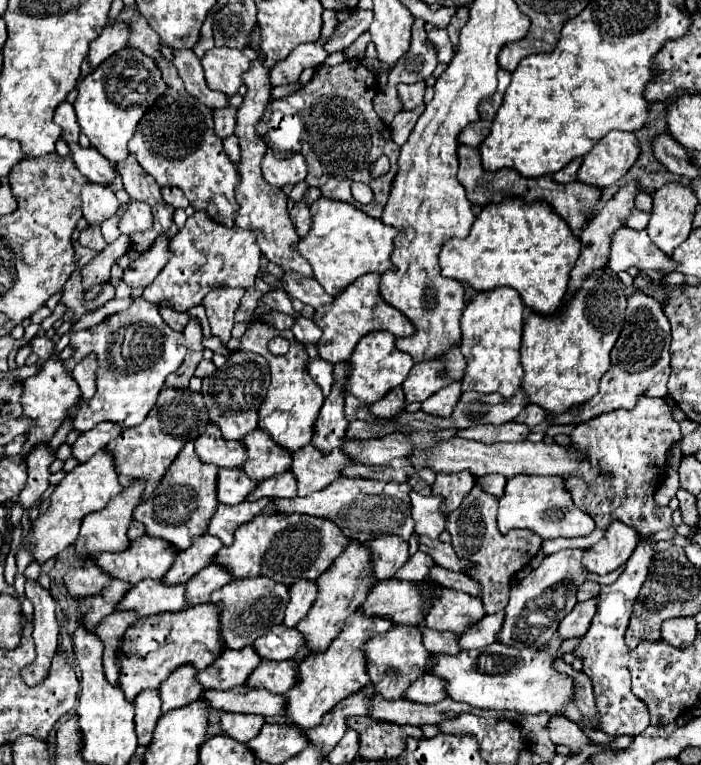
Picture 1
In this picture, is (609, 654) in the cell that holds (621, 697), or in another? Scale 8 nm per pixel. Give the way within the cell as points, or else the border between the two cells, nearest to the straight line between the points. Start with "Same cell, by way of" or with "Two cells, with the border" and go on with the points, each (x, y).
Same cell, by way of (610, 674)

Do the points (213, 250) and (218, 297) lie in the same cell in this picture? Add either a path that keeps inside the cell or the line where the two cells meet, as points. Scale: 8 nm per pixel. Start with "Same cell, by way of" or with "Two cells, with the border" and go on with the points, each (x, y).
Two cells, with the border (202, 304), (203, 298), (205, 298), (205, 296), (211, 290), (213, 290), (213, 288), (220, 288), (221, 286), (226, 286), (231, 288), (246, 289)

